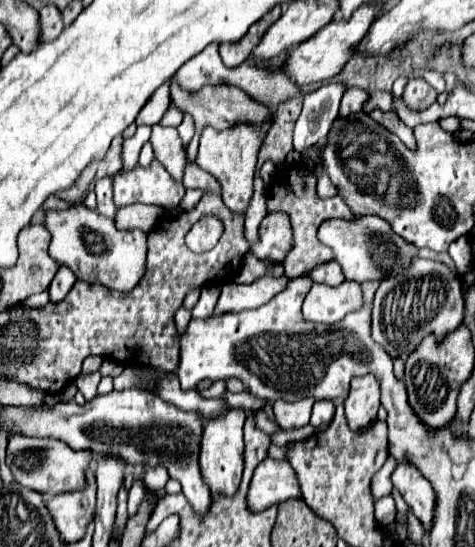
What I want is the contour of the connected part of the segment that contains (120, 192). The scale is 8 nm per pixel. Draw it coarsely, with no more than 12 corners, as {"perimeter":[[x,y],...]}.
{"perimeter":[[158,160],[114,178],[114,204],[174,208],[184,186]]}

